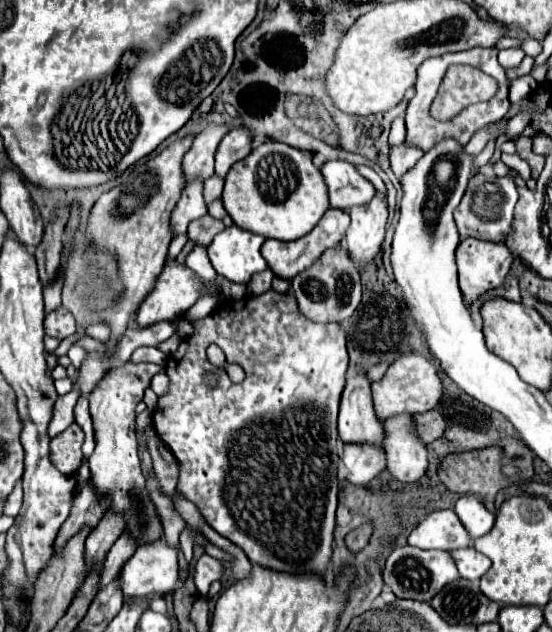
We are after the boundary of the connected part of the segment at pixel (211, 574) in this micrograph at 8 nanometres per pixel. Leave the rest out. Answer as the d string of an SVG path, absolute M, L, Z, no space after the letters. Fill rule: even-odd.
M203 554L197 562L197 570L195 570L195 580L197 580L197 590L201 596L207 596L209 586L213 580L219 580L223 576L223 566L219 560Z

